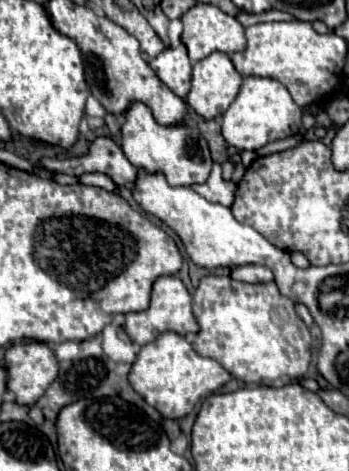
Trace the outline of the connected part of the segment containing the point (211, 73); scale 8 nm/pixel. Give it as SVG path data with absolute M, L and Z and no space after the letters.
M212 52L196 62L192 70L190 94L186 102L206 120L220 116L236 98L242 76L224 52Z

